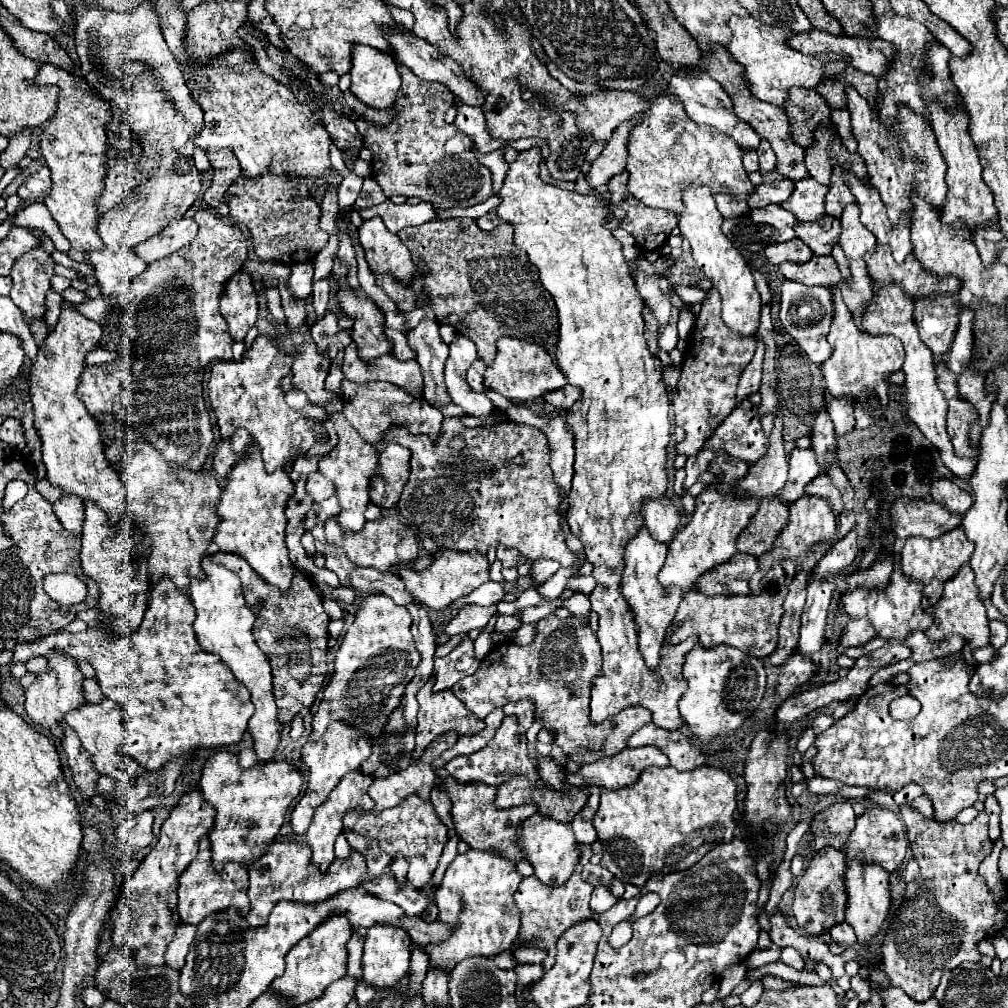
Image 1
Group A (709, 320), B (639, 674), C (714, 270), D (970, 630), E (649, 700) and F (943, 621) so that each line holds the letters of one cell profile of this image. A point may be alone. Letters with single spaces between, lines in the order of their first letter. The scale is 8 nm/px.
A
B E
C
D F

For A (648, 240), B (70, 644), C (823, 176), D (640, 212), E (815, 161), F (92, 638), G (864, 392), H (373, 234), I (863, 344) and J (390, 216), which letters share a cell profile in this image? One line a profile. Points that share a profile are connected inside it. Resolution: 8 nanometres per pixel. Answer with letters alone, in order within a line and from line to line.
A D
B F
C E
G I
H
J

